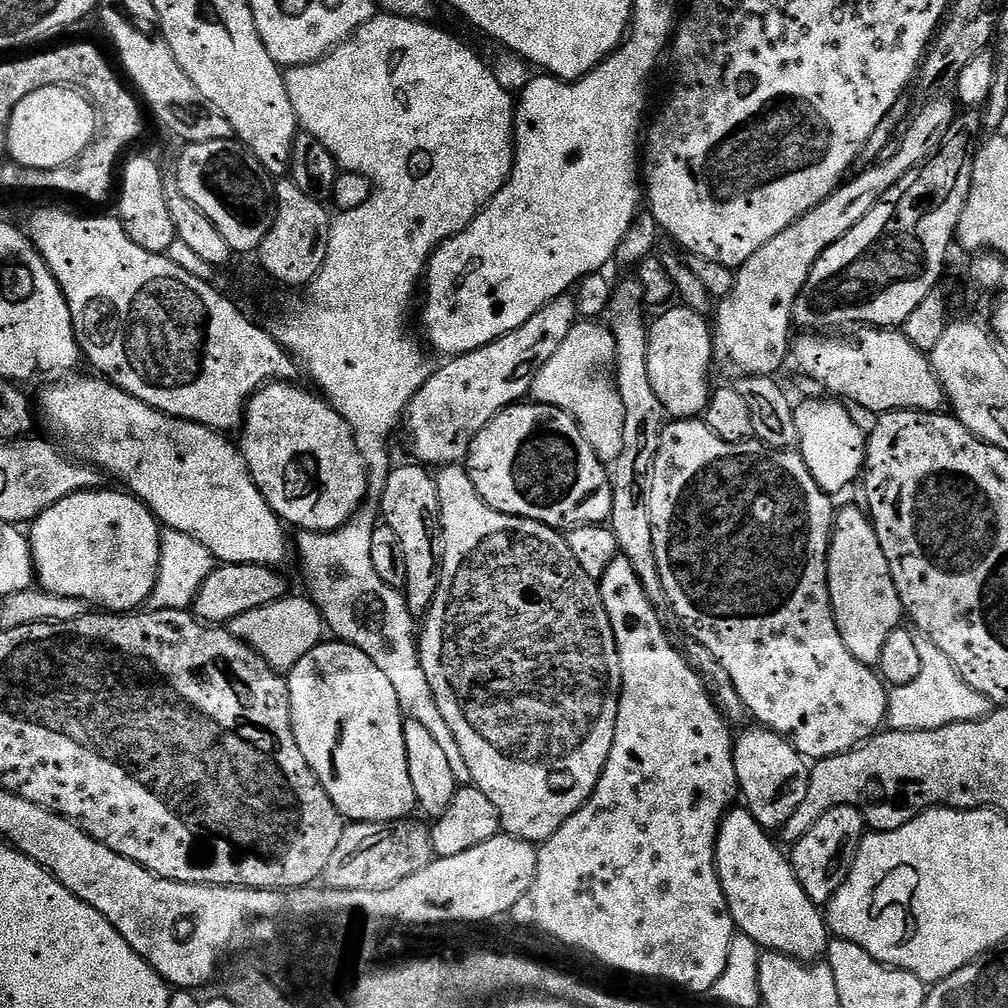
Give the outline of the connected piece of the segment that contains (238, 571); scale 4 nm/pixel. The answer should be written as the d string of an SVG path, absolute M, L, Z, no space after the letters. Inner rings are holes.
M220 564L213 567L211 575L196 595L194 615L197 620L213 626L228 626L234 618L262 606L285 599L289 595L288 584L279 576L275 567L266 564Z

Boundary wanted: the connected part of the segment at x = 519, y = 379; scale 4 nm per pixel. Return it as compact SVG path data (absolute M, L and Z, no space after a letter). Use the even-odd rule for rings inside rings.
M571 295L559 296L551 300L546 307L538 310L534 318L530 318L518 330L490 342L473 352L449 359L444 365L437 367L427 383L420 388L415 399L408 406L408 440L412 443L412 452L417 461L424 466L447 466L460 464L468 455L468 448L473 438L496 417L503 408L511 404L521 403L532 391L532 381L536 373L566 342L570 330L577 323L578 309Z

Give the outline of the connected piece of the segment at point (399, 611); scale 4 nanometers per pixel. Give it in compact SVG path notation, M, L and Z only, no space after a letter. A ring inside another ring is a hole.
M369 506L361 507L360 511L352 517L352 521L348 524L343 524L338 530L333 532L300 532L297 535L297 540L294 540L294 552L300 555L300 564L304 567L304 576L308 579L308 588L311 599L314 601L317 608L320 610L321 616L324 617L324 623L329 633L333 632L337 641L345 644L352 644L358 650L362 650L362 654L366 654L366 658L370 658L370 662L374 662L374 666L378 666L378 670L382 670L382 674L386 674L386 679L390 681L390 686L394 686L394 694L398 694L398 702L400 703L400 711L404 713L405 717L419 725L424 726L430 733L430 738L434 738L446 754L446 759L450 761L450 770L454 770L454 778L457 785L468 786L472 784L472 775L470 774L470 766L466 766L466 758L462 758L462 749L458 747L458 742L454 738L454 734L450 730L450 726L446 726L446 718L442 718L442 710L438 710L438 702L434 702L434 694L430 690L430 682L426 682L426 674L420 665L420 649L418 647L417 637L414 635L414 628L412 632L412 623L414 617L408 608L408 602L404 599L403 591L399 588L391 588L386 586L386 582L382 582L382 578L378 578L378 570L374 570L374 562L370 558L370 538L374 538L374 530L378 523L378 512L375 507L368 508Z

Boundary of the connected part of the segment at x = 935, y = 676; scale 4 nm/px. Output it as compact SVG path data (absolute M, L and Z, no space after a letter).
M914 631L914 646L922 657L922 670L910 686L892 688L888 694L887 727L892 730L917 732L918 730L938 730L947 724L961 724L971 720L981 720L993 711L994 705L978 690L974 690L954 670L950 658L930 642L930 638Z

